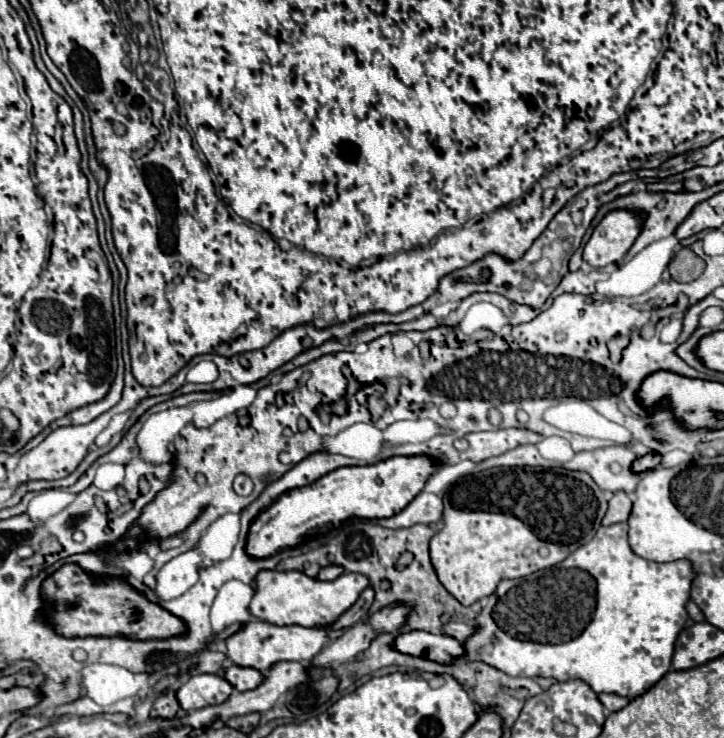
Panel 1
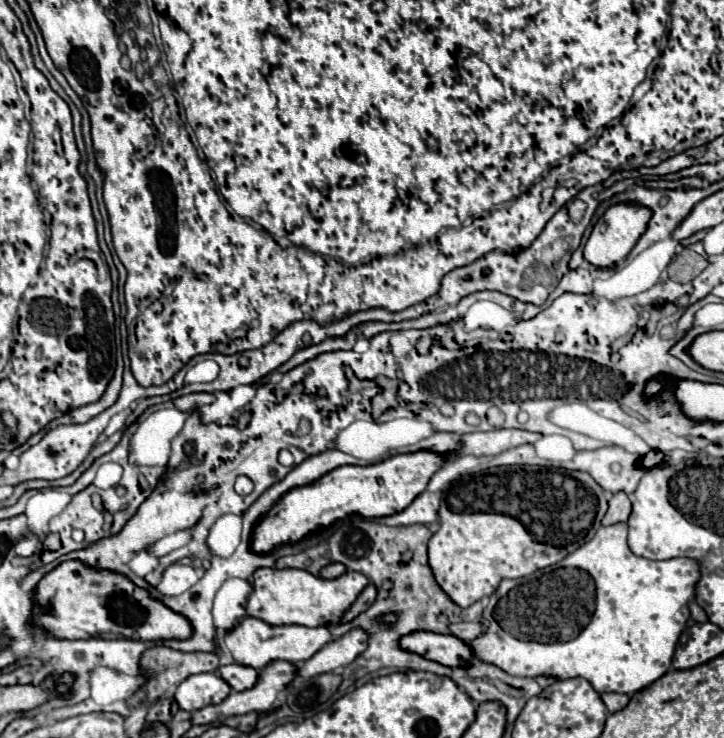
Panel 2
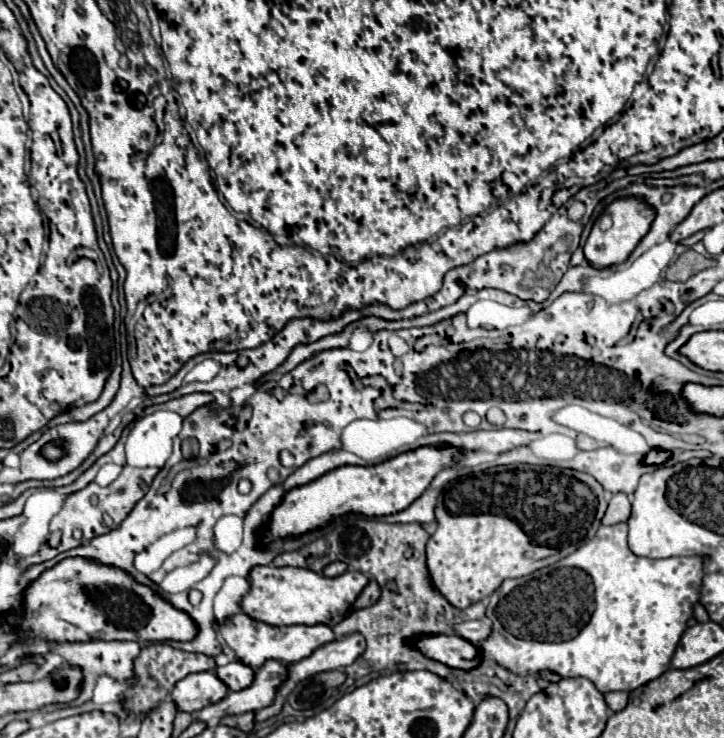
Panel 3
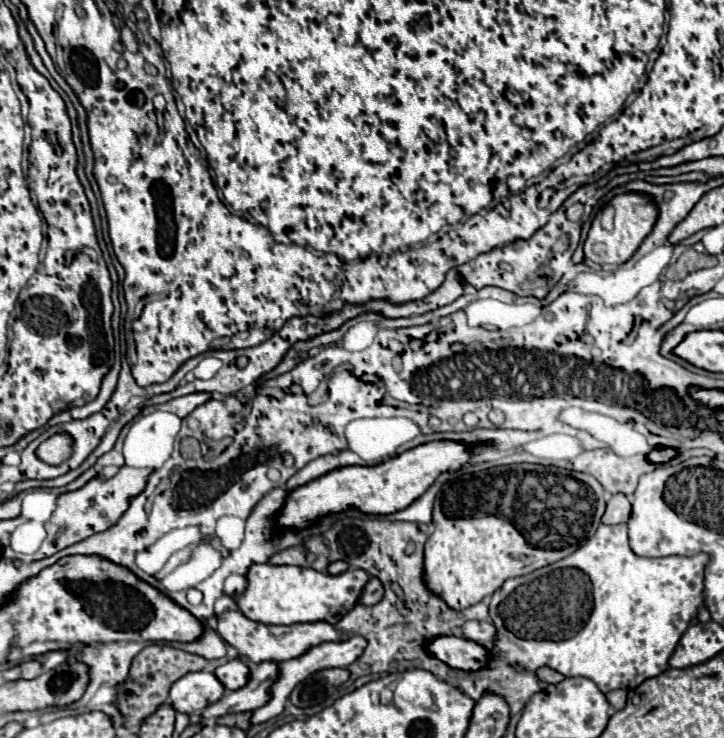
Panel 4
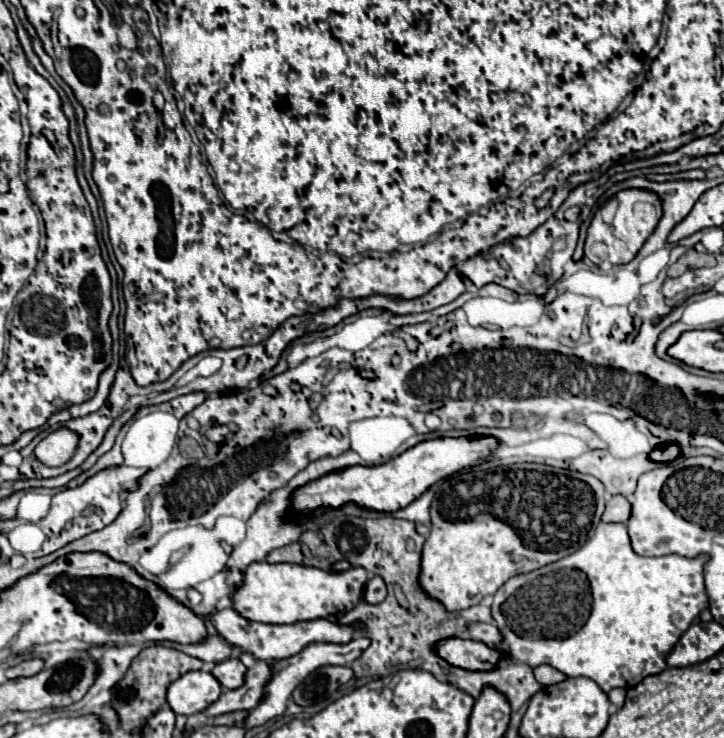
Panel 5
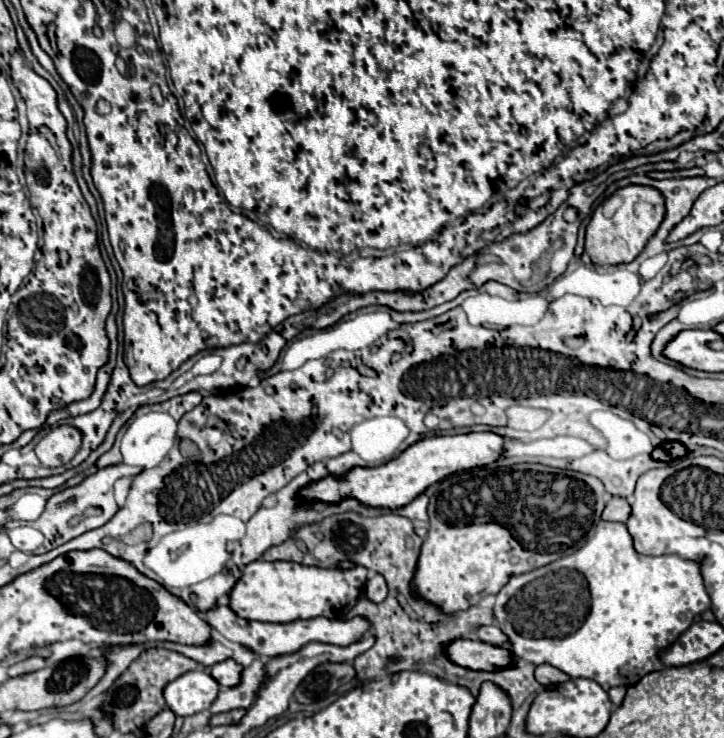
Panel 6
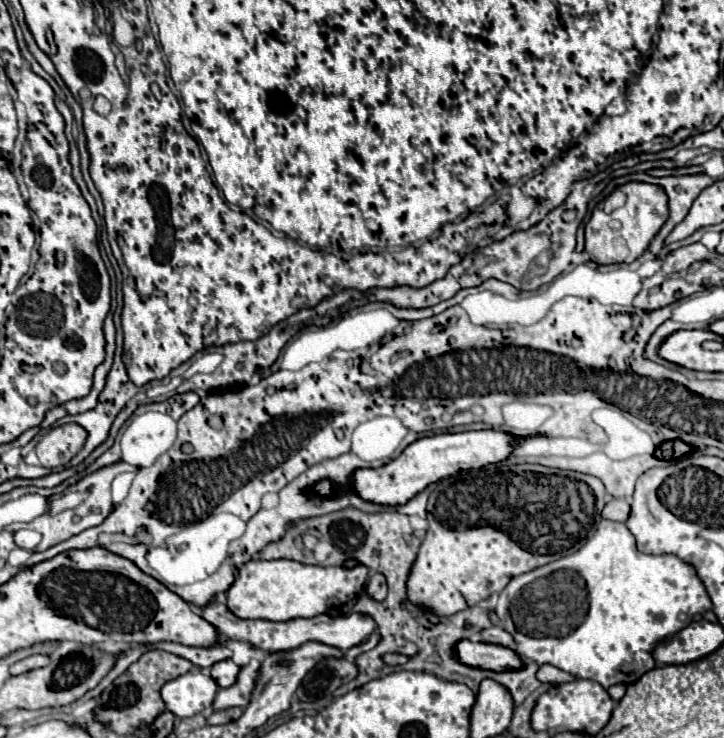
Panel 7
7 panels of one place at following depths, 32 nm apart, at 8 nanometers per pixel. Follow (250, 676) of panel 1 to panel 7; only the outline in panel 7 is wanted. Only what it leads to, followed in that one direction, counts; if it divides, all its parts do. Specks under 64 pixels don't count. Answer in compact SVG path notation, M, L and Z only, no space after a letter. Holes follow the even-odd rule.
M222 660L222 662L216 662L212 666L210 676L214 678L214 682L220 688L226 688L226 686L232 686L236 682L236 672L240 672L240 666L236 666L232 660Z

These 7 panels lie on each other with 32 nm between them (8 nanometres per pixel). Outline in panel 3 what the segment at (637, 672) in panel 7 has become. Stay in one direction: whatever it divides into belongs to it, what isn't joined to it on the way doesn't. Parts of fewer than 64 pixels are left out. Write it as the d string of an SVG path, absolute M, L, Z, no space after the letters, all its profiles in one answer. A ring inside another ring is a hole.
M616 524L616 526L600 526L596 536L580 546L576 552L572 552L570 556L562 558L560 562L540 568L528 576L522 578L514 578L514 580L504 580L504 584L490 596L490 604L486 610L486 616L492 620L492 634L488 640L484 640L480 644L482 656L484 660L494 660L498 664L502 664L504 668L508 668L510 672L516 674L538 674L542 670L552 670L564 678L572 678L572 676L582 676L588 678L596 684L596 688L600 692L612 692L612 690L626 690L632 692L636 688L640 688L640 684L646 684L648 680L658 678L660 674L664 674L670 668L670 658L674 654L674 648L682 636L682 632L688 626L688 620L692 618L694 612L694 604L700 602L700 586L702 586L702 576L704 576L704 560L706 556L690 556L690 558L680 558L680 556L672 556L672 558L662 558L662 560L650 560L650 558L640 558L636 556L630 548L628 548L628 540L626 540L626 524Z

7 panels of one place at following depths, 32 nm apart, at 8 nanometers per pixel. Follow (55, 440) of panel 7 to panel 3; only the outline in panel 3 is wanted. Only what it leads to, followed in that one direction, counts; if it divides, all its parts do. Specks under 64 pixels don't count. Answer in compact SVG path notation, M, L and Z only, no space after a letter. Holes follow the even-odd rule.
M62 440L48 442L48 444L44 444L44 446L42 446L40 454L42 454L46 460L50 460L50 462L58 462L58 460L60 460L60 458L64 458L64 454L66 454L64 442L62 442Z

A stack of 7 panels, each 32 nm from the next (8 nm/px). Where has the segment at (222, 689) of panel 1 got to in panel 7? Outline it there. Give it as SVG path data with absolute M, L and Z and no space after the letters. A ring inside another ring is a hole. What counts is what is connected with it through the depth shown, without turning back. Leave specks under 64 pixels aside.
M192 670L166 682L160 690L160 696L172 714L178 718L188 718L200 712L208 712L216 692L218 686L208 674Z

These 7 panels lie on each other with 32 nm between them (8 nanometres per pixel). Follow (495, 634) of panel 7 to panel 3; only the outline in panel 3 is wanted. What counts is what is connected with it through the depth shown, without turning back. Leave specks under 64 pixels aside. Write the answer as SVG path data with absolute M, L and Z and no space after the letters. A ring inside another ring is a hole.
M486 618L486 620L462 622L460 626L456 626L456 632L458 632L462 638L478 644L478 642L482 642L482 640L486 640L486 638L490 636L490 632L492 632L492 622L490 622L488 618Z

